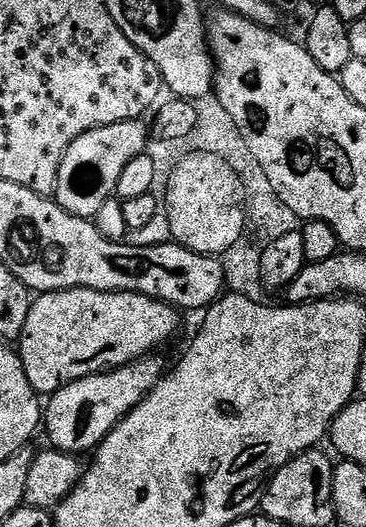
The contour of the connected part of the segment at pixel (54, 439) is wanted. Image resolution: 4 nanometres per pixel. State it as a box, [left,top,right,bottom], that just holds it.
[43,356,167,455]

